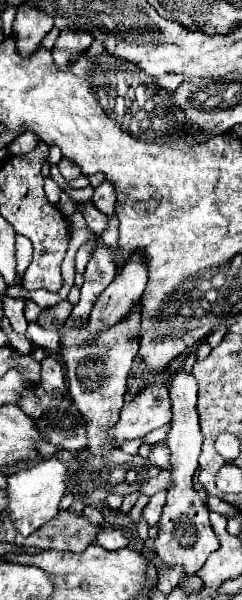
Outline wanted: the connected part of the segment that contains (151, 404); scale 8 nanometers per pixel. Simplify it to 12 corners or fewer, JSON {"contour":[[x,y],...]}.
{"contour":[[144,385],[108,435],[126,439],[168,425],[168,389]]}

